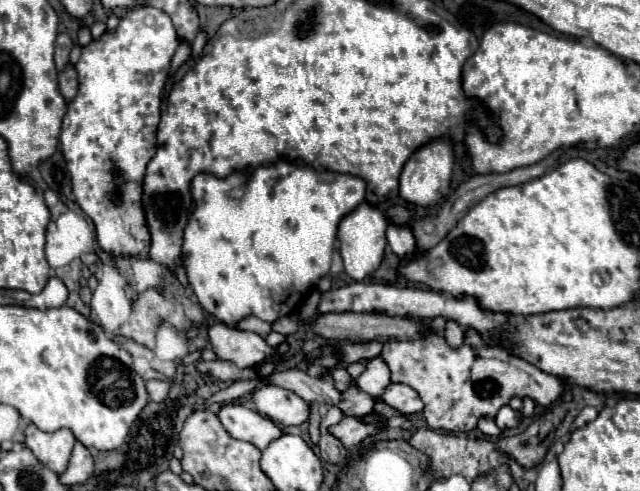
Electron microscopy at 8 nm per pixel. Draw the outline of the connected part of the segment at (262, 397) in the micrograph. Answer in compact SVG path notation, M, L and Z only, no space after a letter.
M272 384L256 388L252 392L252 404L262 416L268 416L282 426L302 424L308 420L310 414L308 402L304 402L294 392Z

